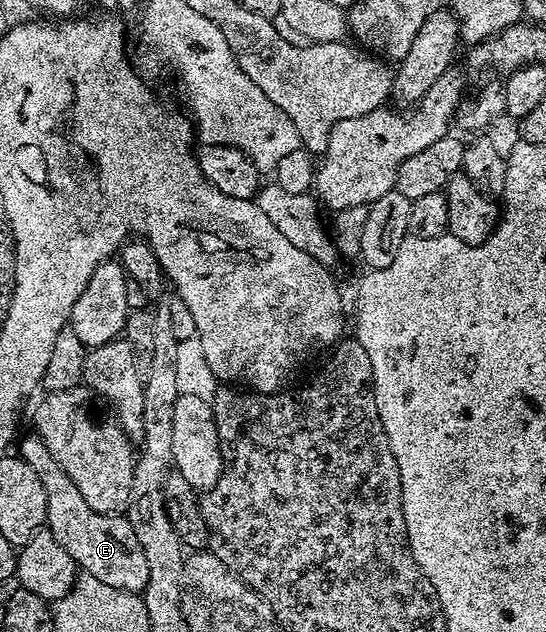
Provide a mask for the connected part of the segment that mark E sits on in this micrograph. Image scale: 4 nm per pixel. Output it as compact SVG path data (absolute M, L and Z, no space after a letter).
M36 435L22 436L19 456L25 460L27 467L39 475L39 483L43 483L43 491L47 495L47 511L45 512L45 525L71 555L71 559L84 572L95 575L99 583L107 583L107 587L115 587L119 591L144 594L147 587L147 555L143 555L143 547L139 539L135 539L135 531L131 527L128 516L115 513L100 513L87 507L87 499L79 495L79 487L67 479L67 471L55 463L51 451L43 443L43 439Z

